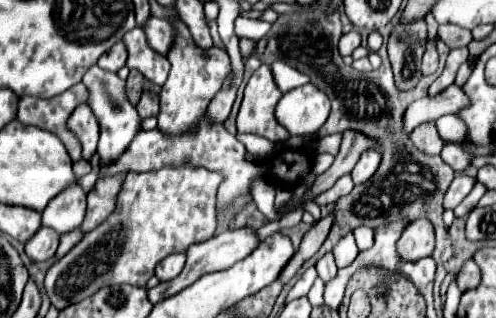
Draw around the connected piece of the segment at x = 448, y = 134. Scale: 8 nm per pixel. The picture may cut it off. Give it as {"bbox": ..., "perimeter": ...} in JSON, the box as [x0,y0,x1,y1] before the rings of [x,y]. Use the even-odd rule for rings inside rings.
{"bbox":[435,115,465,141],"perimeter":[[[445,115],[441,119],[435,121],[439,135],[443,139],[451,139],[451,141],[463,141],[465,137],[465,125],[461,123],[461,119],[457,115]]]}

